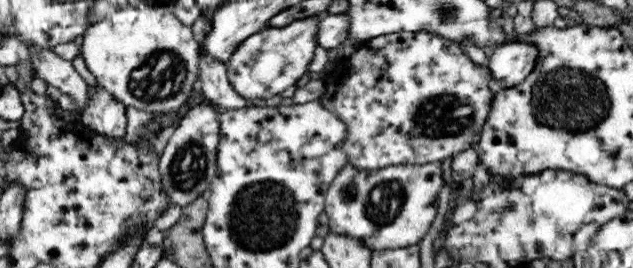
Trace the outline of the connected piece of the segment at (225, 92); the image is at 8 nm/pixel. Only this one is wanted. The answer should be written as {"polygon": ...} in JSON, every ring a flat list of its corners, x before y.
{"polygon":[[202,50,199,67,201,93,208,99,208,103,217,107,217,110,222,112,243,109,249,105,250,102,238,95,230,84,226,63,214,59]]}

